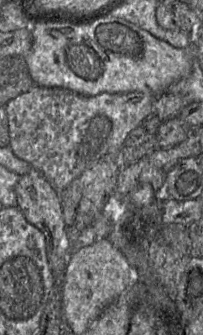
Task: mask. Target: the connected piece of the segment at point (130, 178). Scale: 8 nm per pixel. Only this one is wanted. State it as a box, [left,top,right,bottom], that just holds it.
[116,156,166,196]

